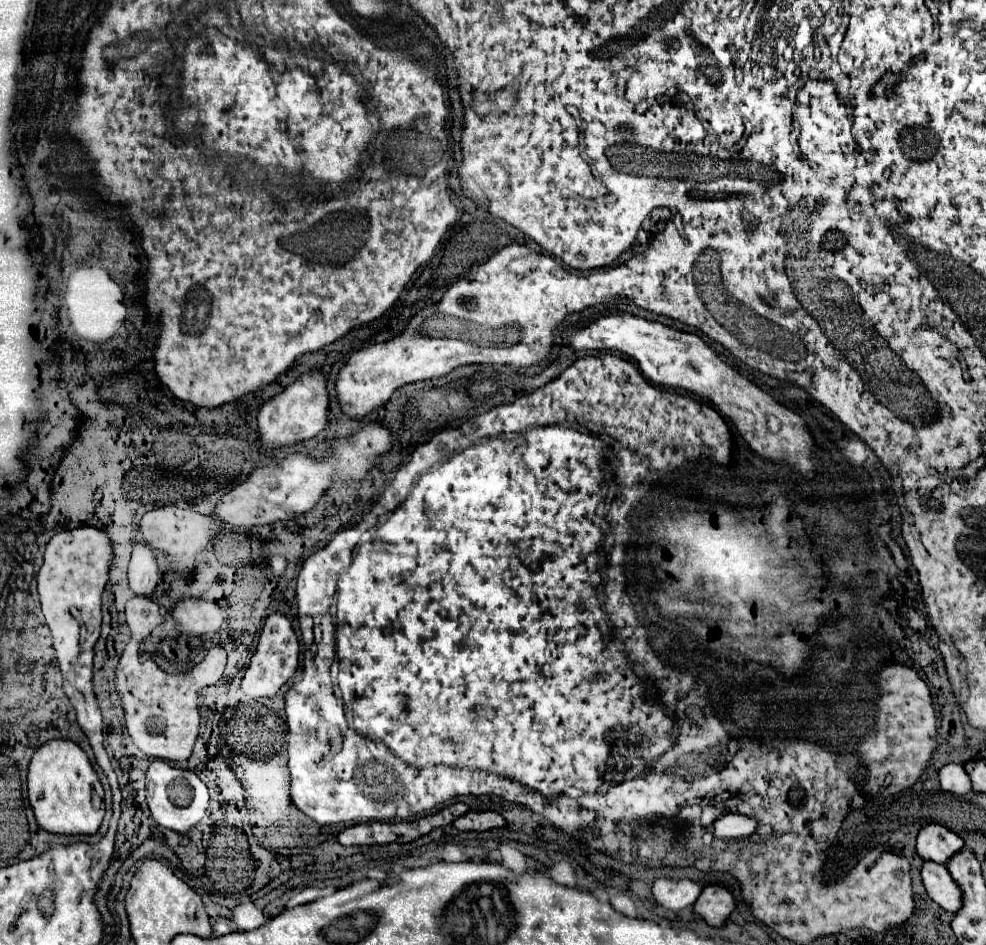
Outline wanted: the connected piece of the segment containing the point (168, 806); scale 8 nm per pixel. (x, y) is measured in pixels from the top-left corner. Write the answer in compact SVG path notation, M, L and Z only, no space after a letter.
M163 760L151 762L147 770L147 804L153 820L159 826L173 830L177 834L187 834L205 816L207 802L207 786L191 770L179 770Z

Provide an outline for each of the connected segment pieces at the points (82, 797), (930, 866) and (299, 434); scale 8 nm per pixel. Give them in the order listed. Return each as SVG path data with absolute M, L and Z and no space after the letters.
M51 738L41 748L37 748L29 762L27 786L29 802L39 826L55 834L95 834L105 816L105 810L97 810L93 804L95 780L97 772L93 770L85 750L77 746L75 740Z
M929 860L923 862L921 880L929 898L937 902L941 908L953 914L961 908L961 890L957 888L955 880L949 876L945 864L935 864Z
M319 372L303 374L295 384L287 386L281 394L277 394L273 400L263 404L257 416L261 442L267 448L285 448L317 436L327 424L327 414L329 414L327 404L329 404L329 398L325 390L325 378Z

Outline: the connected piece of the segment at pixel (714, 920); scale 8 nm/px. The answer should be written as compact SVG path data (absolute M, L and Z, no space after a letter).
M709 884L703 888L699 900L695 902L695 912L705 918L707 924L711 926L721 926L727 916L733 912L735 900L729 890L717 884Z

